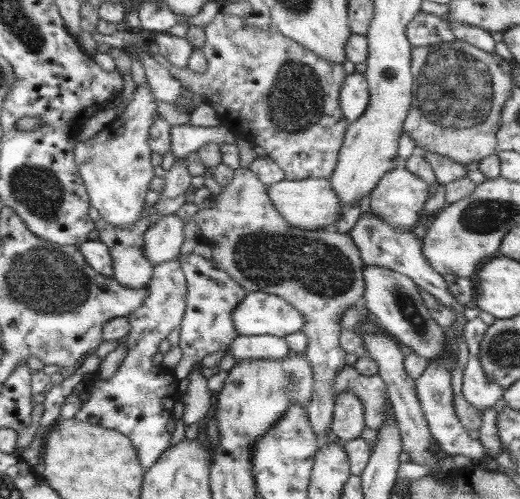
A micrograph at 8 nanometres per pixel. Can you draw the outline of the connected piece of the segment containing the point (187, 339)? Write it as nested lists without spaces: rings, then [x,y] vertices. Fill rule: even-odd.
[[[193,252],[182,257],[181,263],[188,279],[189,300],[181,331],[180,346],[183,349],[183,358],[175,371],[179,379],[187,379],[195,366],[207,355],[222,351],[239,335],[231,314],[247,292],[229,273],[219,269],[214,260],[210,261]]]

